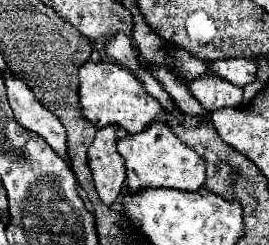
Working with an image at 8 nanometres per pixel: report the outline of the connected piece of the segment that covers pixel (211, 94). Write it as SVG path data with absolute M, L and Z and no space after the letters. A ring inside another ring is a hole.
M201 75L189 85L193 97L207 109L209 113L223 107L239 107L243 101L243 89L223 81L217 75Z

